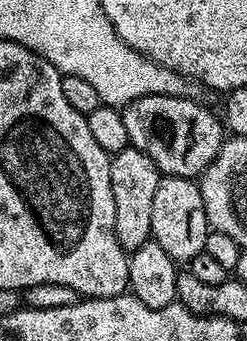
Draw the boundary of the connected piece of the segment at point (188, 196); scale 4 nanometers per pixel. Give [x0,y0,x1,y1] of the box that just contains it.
[150,176,211,262]

